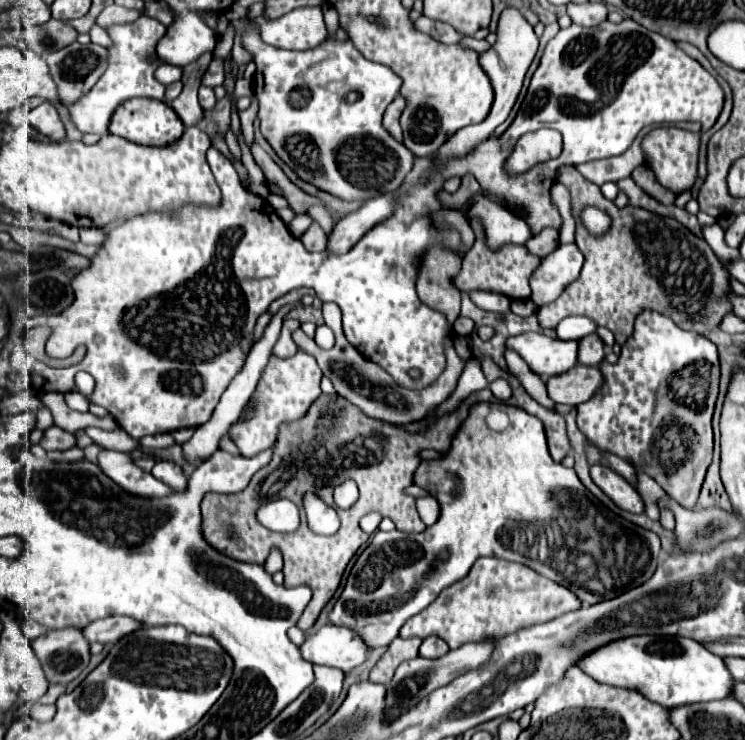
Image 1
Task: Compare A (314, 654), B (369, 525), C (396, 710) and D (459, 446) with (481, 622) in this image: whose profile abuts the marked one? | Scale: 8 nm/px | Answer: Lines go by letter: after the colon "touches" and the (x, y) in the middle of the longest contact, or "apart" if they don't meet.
A: apart
B: apart
C: touches (472, 642)
D: touches (505, 560)

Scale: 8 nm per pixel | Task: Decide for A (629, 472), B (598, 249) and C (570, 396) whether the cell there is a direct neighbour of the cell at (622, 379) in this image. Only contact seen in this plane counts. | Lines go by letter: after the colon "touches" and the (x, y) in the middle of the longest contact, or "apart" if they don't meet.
A: touches (623, 458)
B: touches (665, 316)
C: touches (596, 390)

